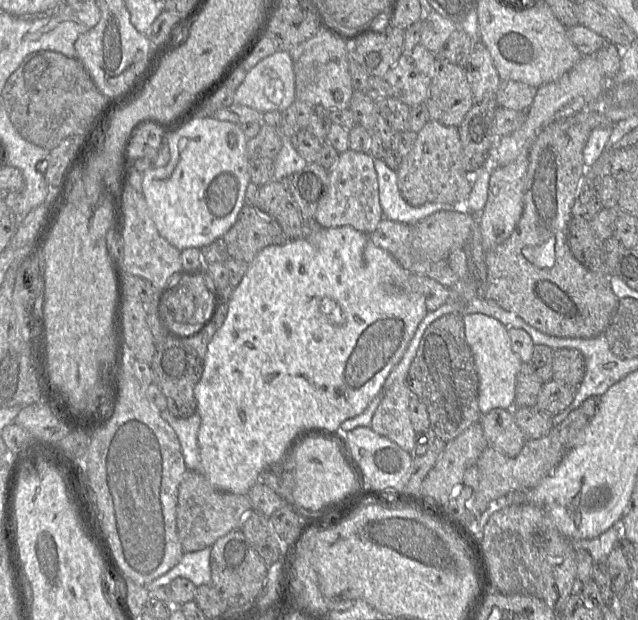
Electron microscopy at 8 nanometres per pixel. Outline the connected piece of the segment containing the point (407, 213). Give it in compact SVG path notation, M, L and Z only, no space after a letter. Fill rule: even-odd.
M374 159L374 168L378 178L380 206L386 219L411 226L435 212L459 208L443 203L410 206L399 192L396 172L392 171L382 159Z

